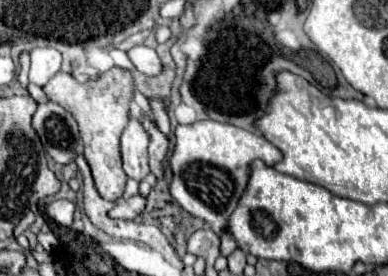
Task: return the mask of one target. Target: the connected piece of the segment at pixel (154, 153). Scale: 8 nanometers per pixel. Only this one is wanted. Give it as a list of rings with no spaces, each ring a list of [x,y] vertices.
[[[143,117],[143,125],[147,127],[147,133],[151,135],[149,145],[149,169],[157,179],[163,179],[165,175],[165,159],[169,155],[169,141],[167,137],[149,121]]]

